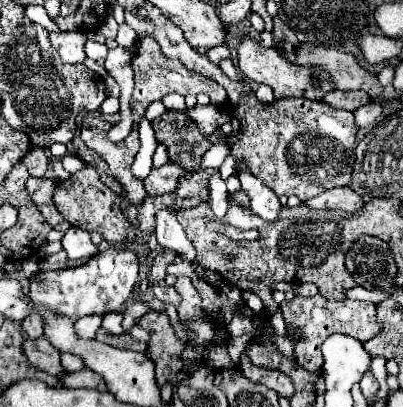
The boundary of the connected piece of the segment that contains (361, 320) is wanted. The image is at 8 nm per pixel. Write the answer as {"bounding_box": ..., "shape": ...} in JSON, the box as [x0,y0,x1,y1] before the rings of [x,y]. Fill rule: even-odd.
{"bounding_box":[281,295,381,373],"shape":[[[297,295],[291,301],[283,301],[281,311],[283,311],[283,317],[287,323],[291,323],[303,331],[305,339],[301,339],[301,341],[297,341],[293,335],[289,335],[289,337],[295,341],[297,363],[311,373],[321,371],[321,365],[323,365],[321,345],[327,339],[327,335],[347,333],[359,341],[369,341],[371,337],[375,337],[381,331],[375,321],[375,303],[363,303],[358,300],[325,301],[325,299],[307,299],[307,297]]]}

